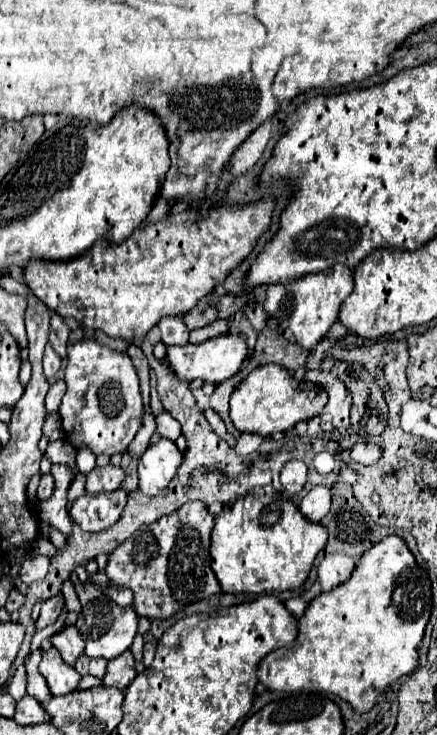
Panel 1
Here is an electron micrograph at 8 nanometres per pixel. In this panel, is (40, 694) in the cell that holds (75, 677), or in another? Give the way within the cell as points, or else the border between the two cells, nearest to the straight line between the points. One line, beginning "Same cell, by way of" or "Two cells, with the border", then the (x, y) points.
Two cells, with the border (42, 652), (42, 660), (39, 664), (38, 669), (39, 672), (43, 675), (43, 678), (45, 678), (45, 680), (47, 681), (52, 696)

